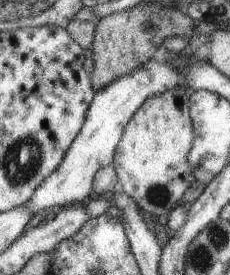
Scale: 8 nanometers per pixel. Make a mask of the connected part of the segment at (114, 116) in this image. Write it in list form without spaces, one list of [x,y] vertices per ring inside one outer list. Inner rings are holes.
[[[196,51],[188,56],[179,54],[175,59],[163,62],[150,59],[94,92],[77,136],[67,147],[59,166],[41,181],[29,200],[24,202],[25,208],[31,210],[38,218],[44,209],[81,204],[90,198],[93,174],[112,162],[115,145],[135,110],[143,104],[143,100],[148,96],[159,96],[171,88],[185,88],[186,91],[190,91],[187,78],[183,76],[183,68],[191,62],[203,62],[203,59],[197,59],[195,53]]]

